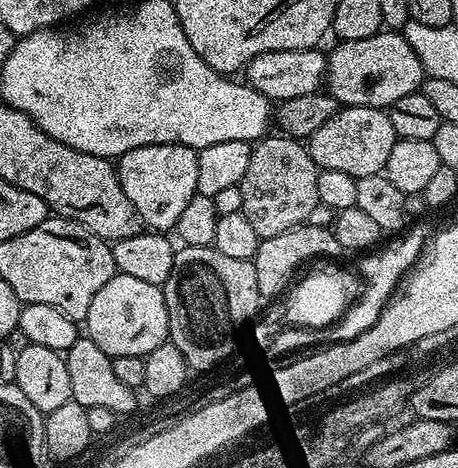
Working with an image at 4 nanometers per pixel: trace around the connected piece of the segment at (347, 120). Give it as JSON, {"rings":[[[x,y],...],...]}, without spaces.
{"rings":[[[345,106],[327,122],[323,122],[319,130],[315,130],[315,134],[307,141],[307,147],[318,169],[343,170],[343,174],[351,174],[358,180],[384,173],[387,157],[391,155],[391,146],[395,146],[397,139],[388,111]]]}

